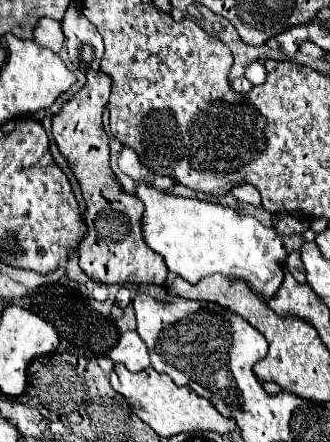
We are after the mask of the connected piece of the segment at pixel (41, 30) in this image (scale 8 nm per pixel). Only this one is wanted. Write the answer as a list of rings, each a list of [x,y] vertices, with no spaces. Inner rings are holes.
[[[40,18],[34,28],[34,42],[42,48],[50,48],[52,52],[60,52],[64,42],[64,32],[60,28],[60,22],[52,18]]]

